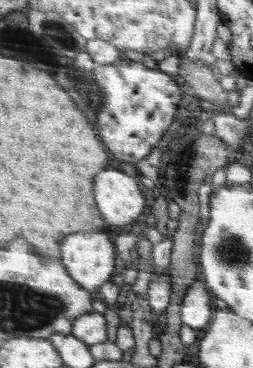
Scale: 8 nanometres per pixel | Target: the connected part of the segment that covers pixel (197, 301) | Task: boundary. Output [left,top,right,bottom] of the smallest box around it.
[181,279,214,332]

